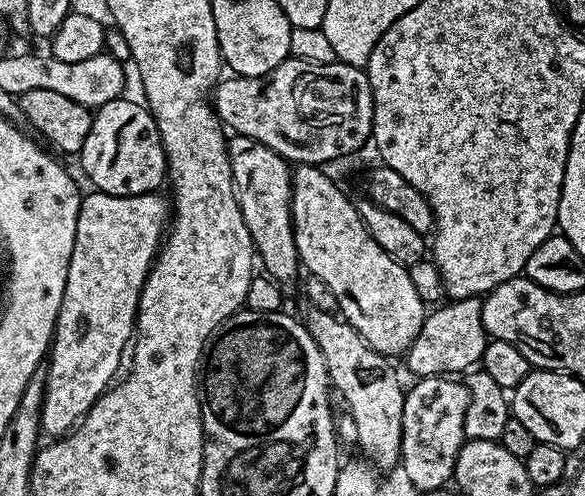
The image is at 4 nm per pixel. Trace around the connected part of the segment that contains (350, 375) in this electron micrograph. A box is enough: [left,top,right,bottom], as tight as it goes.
[305,309,405,471]

